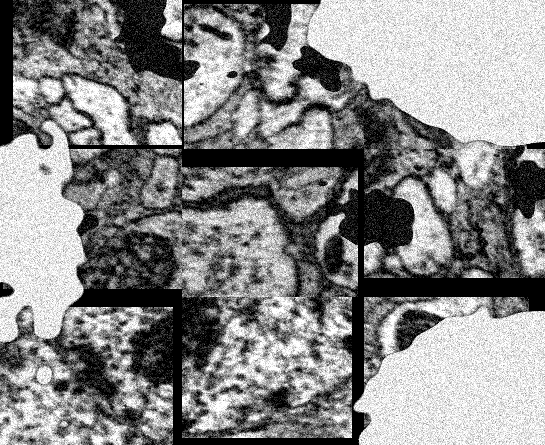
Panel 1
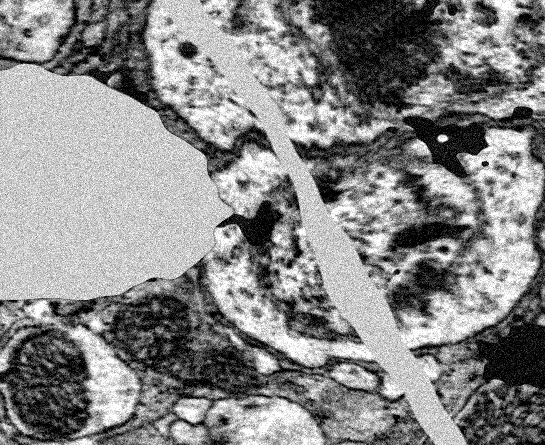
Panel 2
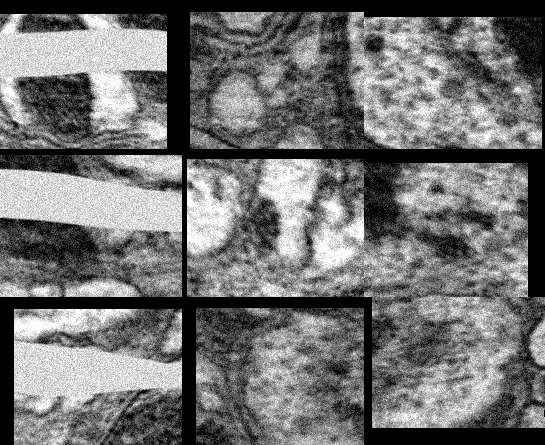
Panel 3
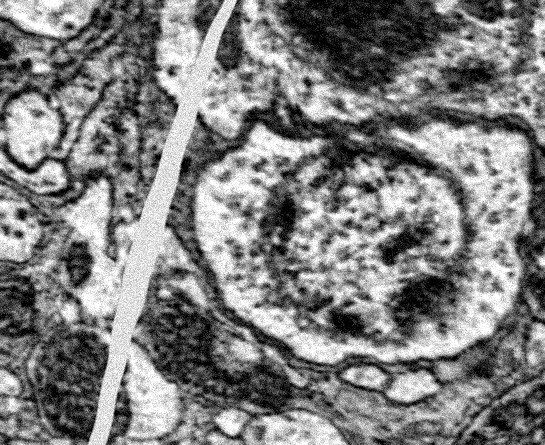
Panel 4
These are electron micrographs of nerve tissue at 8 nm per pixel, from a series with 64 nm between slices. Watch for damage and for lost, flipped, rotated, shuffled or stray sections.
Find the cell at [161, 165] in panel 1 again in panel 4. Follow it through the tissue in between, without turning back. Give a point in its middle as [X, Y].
[542, 341]

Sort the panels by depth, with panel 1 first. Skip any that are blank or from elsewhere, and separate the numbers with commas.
1, 3, 2, 4

